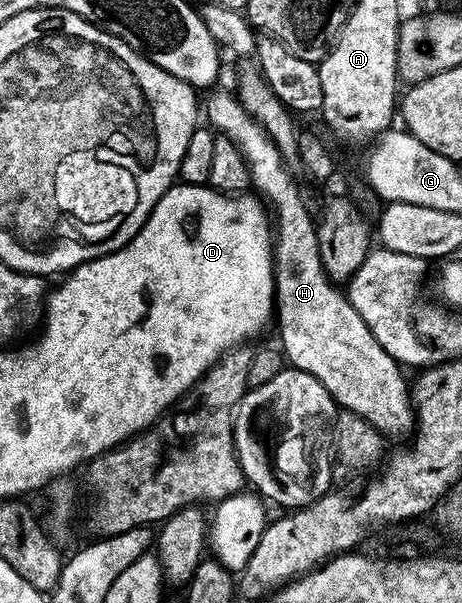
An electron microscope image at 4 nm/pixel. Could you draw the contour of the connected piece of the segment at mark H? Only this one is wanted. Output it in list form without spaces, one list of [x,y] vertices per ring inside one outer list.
[[[215,90],[210,100],[205,100],[204,103],[204,115],[206,115],[210,120],[208,120],[209,126],[213,128],[215,132],[227,135],[228,138],[238,146],[240,153],[246,158],[246,164],[250,170],[250,182],[252,184],[253,190],[257,192],[259,196],[268,204],[269,210],[272,212],[272,242],[274,244],[274,302],[276,304],[276,327],[278,323],[278,335],[282,338],[282,343],[280,342],[280,350],[284,356],[285,362],[296,368],[298,371],[306,371],[312,377],[316,377],[316,381],[320,381],[320,385],[324,385],[324,389],[328,389],[330,398],[334,400],[335,404],[339,408],[356,413],[360,417],[364,417],[368,422],[372,424],[377,431],[381,431],[383,436],[390,437],[390,435],[402,435],[406,430],[409,432],[411,428],[415,426],[416,415],[412,410],[412,395],[408,390],[408,379],[406,379],[402,374],[404,374],[403,368],[398,362],[380,345],[380,341],[376,341],[376,337],[372,337],[372,329],[368,329],[368,325],[364,325],[364,317],[360,317],[360,313],[356,313],[356,309],[350,304],[349,299],[346,298],[345,294],[335,284],[331,283],[330,278],[324,273],[324,267],[320,261],[320,249],[318,248],[318,228],[316,226],[315,216],[312,214],[310,216],[310,211],[306,208],[306,203],[302,200],[302,195],[298,192],[298,187],[294,184],[294,179],[290,176],[290,171],[288,168],[287,160],[282,158],[280,152],[278,152],[278,147],[270,140],[270,136],[266,134],[266,130],[253,119],[250,114],[242,108],[242,103],[239,101],[237,94],[231,93],[230,95],[226,91]]]

